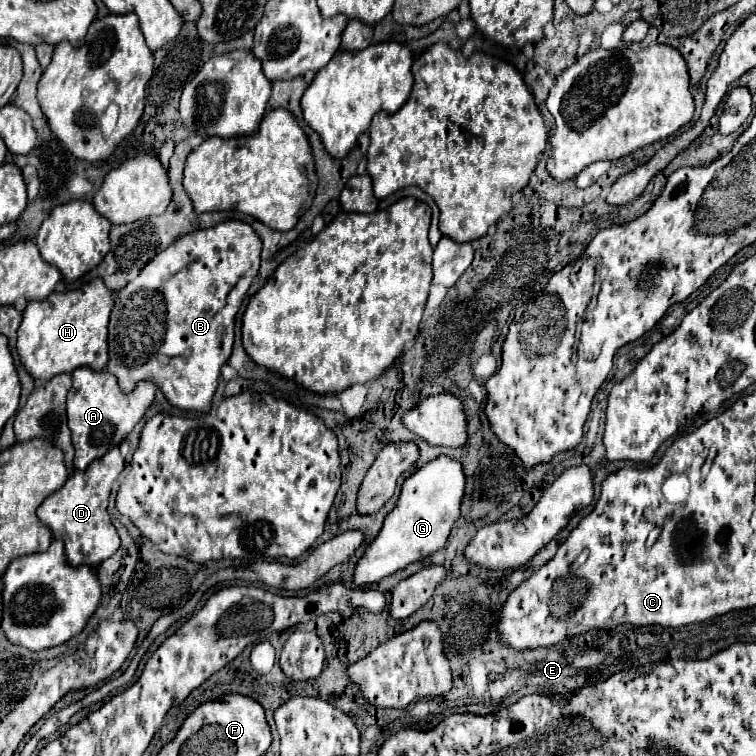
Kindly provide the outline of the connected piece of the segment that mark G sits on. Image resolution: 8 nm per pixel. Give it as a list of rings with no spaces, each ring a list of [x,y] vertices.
[[[438,456],[424,464],[402,482],[402,492],[396,506],[388,512],[382,530],[364,550],[362,558],[354,568],[354,584],[376,584],[382,578],[418,562],[432,552],[446,546],[448,534],[456,518],[460,516],[460,504],[464,496],[464,472],[458,460]]]

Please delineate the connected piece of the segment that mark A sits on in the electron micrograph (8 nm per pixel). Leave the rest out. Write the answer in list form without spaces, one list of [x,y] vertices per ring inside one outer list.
[[[86,366],[74,370],[72,378],[74,382],[68,392],[68,426],[72,430],[72,446],[76,450],[74,464],[78,470],[84,470],[92,460],[104,456],[132,432],[154,402],[156,384],[144,380],[138,382],[132,392],[124,394],[110,372],[96,372],[88,370]]]

